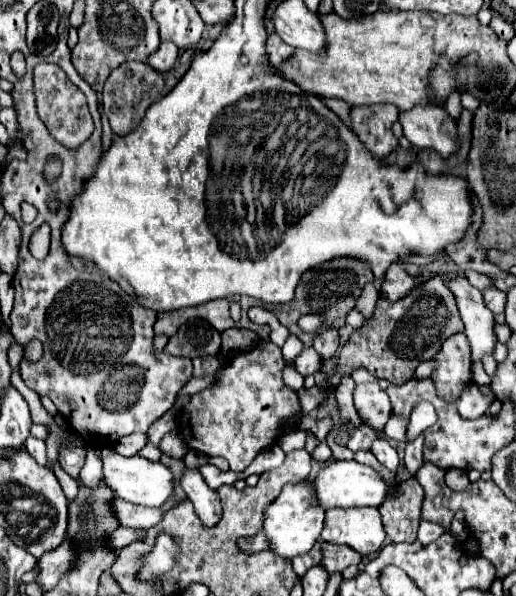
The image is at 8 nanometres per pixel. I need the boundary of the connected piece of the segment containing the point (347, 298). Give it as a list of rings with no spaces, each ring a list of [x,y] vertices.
[[[333,258],[333,262],[323,262],[321,266],[315,266],[313,270],[307,270],[301,276],[301,282],[297,284],[297,294],[289,304],[283,304],[283,306],[261,304],[261,306],[269,308],[279,318],[279,322],[293,336],[297,336],[305,344],[305,348],[309,348],[313,342],[313,334],[307,334],[297,326],[299,318],[305,314],[321,314],[325,318],[325,326],[343,328],[347,314],[355,308],[355,302],[361,296],[361,290],[367,282],[373,282],[373,272],[369,266],[365,266],[365,262],[355,260],[355,258]]]

